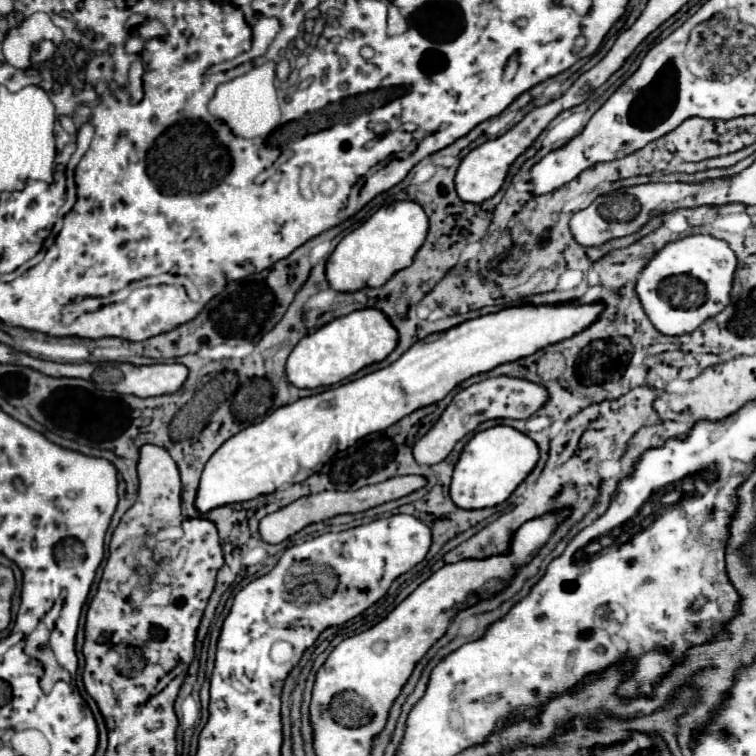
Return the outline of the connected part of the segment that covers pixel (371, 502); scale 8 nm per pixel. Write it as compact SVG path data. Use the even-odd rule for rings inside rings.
M404 475L404 477L392 477L390 481L382 481L378 485L366 485L362 489L358 489L358 491L322 491L318 495L308 495L308 497L302 497L302 499L286 505L284 509L280 509L276 513L266 515L260 521L260 535L262 535L262 539L266 543L282 543L284 539L298 533L300 529L304 529L310 523L320 523L320 521L326 521L326 519L330 519L334 515L368 511L368 509L372 509L376 505L382 505L386 501L400 499L400 497L424 487L426 483L428 483L426 477L422 477L422 475Z

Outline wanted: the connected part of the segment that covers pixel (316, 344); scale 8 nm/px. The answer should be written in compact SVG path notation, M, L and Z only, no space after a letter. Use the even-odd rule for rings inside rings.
M360 309L326 323L312 335L302 337L288 357L286 377L296 387L330 387L372 363L384 361L396 345L398 331L390 325L388 317L380 309Z

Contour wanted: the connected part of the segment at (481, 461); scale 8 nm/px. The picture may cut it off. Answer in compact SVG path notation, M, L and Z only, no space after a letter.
M496 425L486 431L476 433L464 447L452 475L450 483L450 495L452 501L460 509L484 509L494 507L498 503L504 503L514 489L532 473L540 457L540 449L536 441L532 441L526 433Z

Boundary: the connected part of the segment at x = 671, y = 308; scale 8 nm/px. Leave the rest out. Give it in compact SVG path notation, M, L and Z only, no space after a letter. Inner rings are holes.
M690 235L668 243L658 255L654 255L638 277L636 293L652 325L662 335L686 335L730 305L736 267L736 253L726 241L712 235Z

